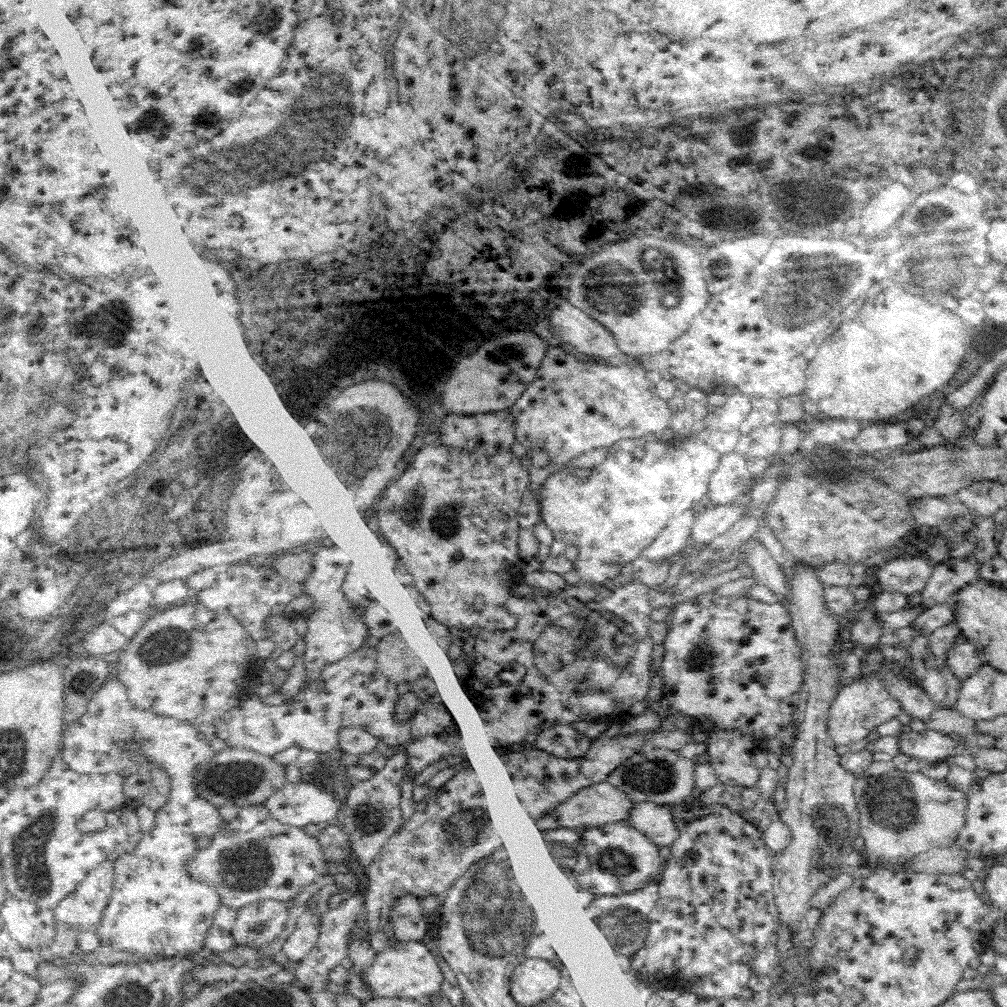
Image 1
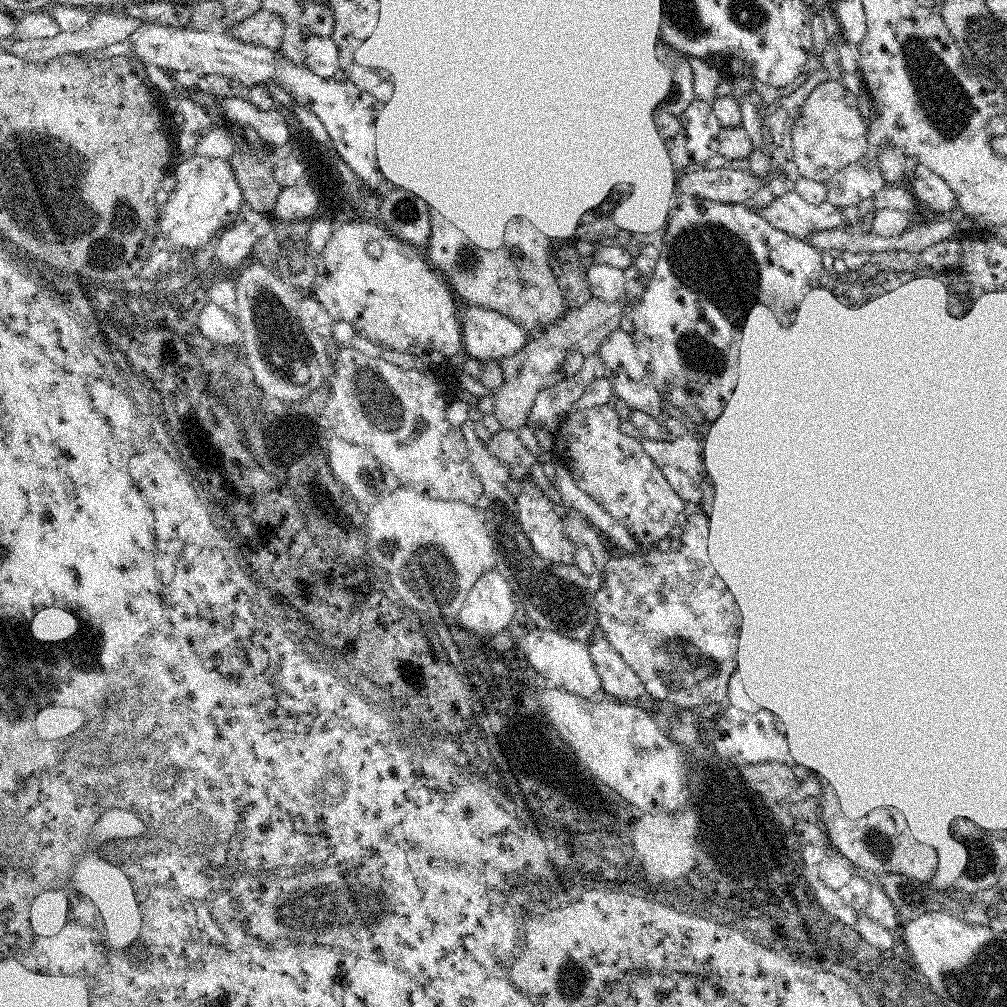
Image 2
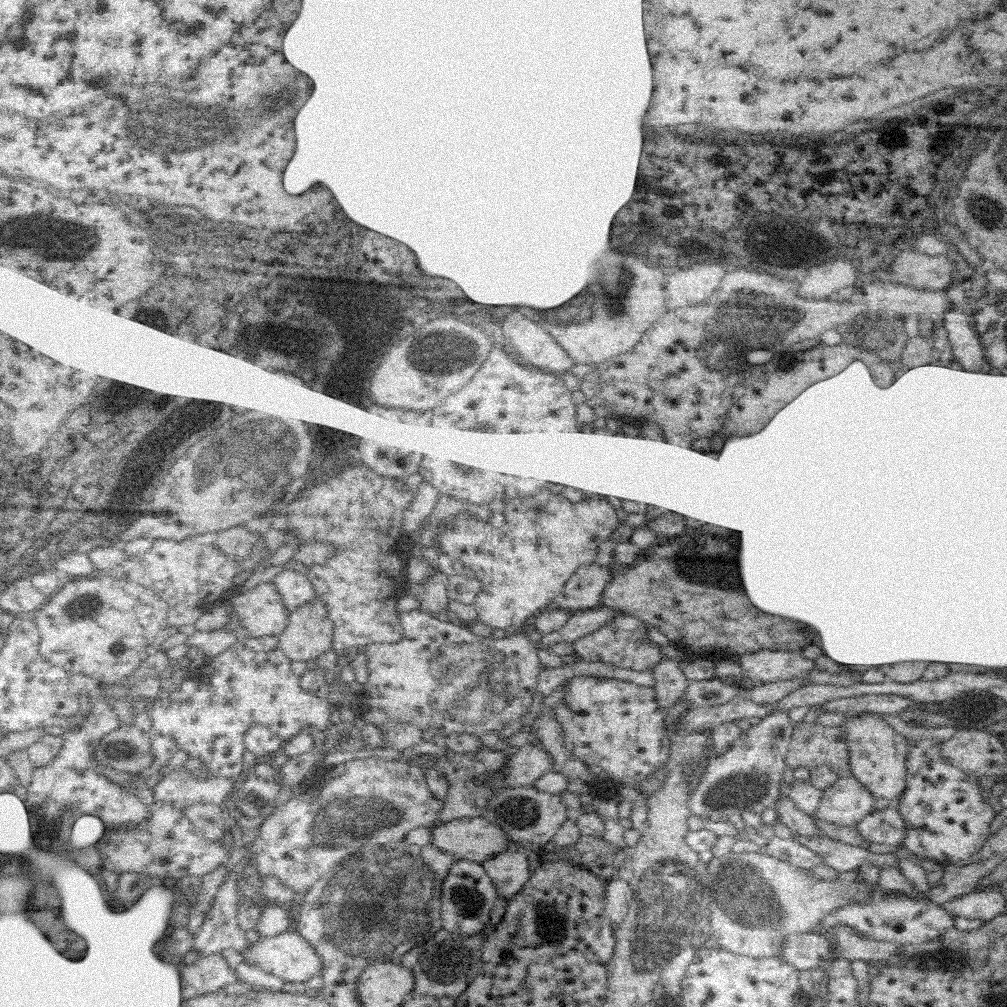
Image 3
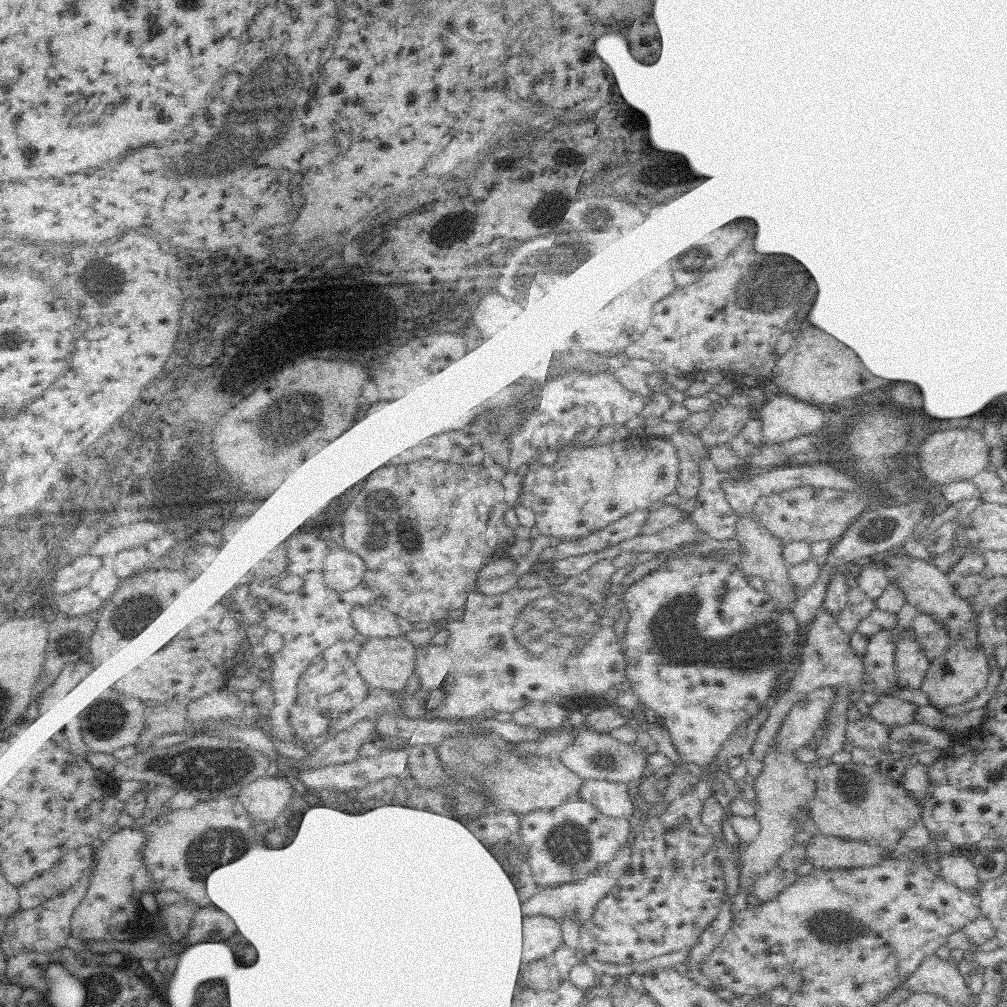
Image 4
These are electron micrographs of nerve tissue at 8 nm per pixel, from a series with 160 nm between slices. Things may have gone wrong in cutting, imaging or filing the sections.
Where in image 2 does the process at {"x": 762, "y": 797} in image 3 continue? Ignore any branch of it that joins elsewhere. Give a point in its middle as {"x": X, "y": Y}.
{"x": 791, "y": 212}

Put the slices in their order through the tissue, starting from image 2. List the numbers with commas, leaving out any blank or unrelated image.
2, 4, 1, 3

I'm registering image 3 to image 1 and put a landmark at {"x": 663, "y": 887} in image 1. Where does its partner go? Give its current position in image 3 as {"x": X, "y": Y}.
{"x": 500, "y": 934}

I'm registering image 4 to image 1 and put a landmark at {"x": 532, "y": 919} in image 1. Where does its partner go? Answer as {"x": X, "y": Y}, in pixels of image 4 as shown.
{"x": 523, "y": 874}

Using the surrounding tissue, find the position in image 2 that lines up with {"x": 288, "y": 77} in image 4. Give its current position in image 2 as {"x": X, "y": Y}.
{"x": 308, "y": 899}

